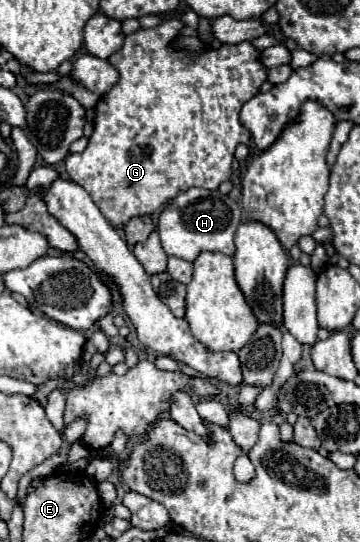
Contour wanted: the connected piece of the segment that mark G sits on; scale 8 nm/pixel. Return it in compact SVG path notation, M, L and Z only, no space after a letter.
M168 19L161 22L161 24L153 29L140 29L133 34L127 34L125 36L125 44L119 52L115 52L113 56L109 56L109 62L119 70L121 78L119 82L105 94L101 96L101 100L97 102L95 106L95 124L93 124L93 134L89 138L89 144L83 152L79 154L69 154L65 164L67 164L67 174L73 182L77 182L79 186L83 186L91 200L95 202L95 206L101 210L101 214L107 218L107 222L113 226L113 228L125 228L125 224L135 218L135 216L143 216L143 214L153 214L153 212L159 212L165 204L173 202L175 196L179 192L185 192L187 188L191 186L199 186L199 188L207 188L207 190L217 190L217 186L225 180L231 178L233 170L231 170L231 162L233 162L233 154L235 154L235 148L237 144L249 144L251 140L251 132L239 122L239 110L241 106L253 98L261 84L267 80L267 68L259 62L259 54L261 50L257 50L251 42L245 41L239 44L221 44L221 48L207 48L203 52L191 52L187 48L175 48L170 42L173 41L179 31L185 26L180 19Z

